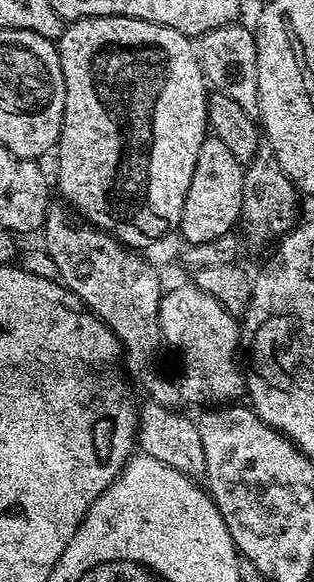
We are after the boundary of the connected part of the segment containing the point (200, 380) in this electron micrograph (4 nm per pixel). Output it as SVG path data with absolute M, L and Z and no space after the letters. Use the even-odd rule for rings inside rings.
M194 284L179 286L172 291L170 289L164 293L159 303L159 321L164 343L177 352L181 364L177 383L182 401L209 406L238 399L238 395L244 393L245 378L242 369L237 369L239 352L241 356L241 328L238 319L229 315L212 295L205 294Z

